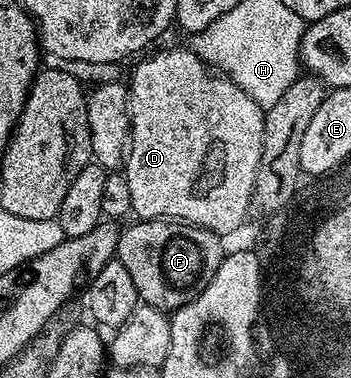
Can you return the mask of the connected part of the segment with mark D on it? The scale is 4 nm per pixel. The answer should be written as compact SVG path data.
M185 48L185 50L156 50L149 52L154 52L154 54L146 53L140 59L142 62L134 68L133 75L127 78L127 89L129 91L129 148L123 163L123 173L131 191L133 214L141 220L167 218L187 222L191 226L201 226L203 229L216 234L229 236L229 233L242 229L242 226L237 222L237 218L247 220L251 214L255 176L259 170L260 156L263 152L265 110L259 104L255 104L255 100L251 100L251 96L247 96L247 92L243 92L243 88L239 88L231 79L214 70L191 48Z

